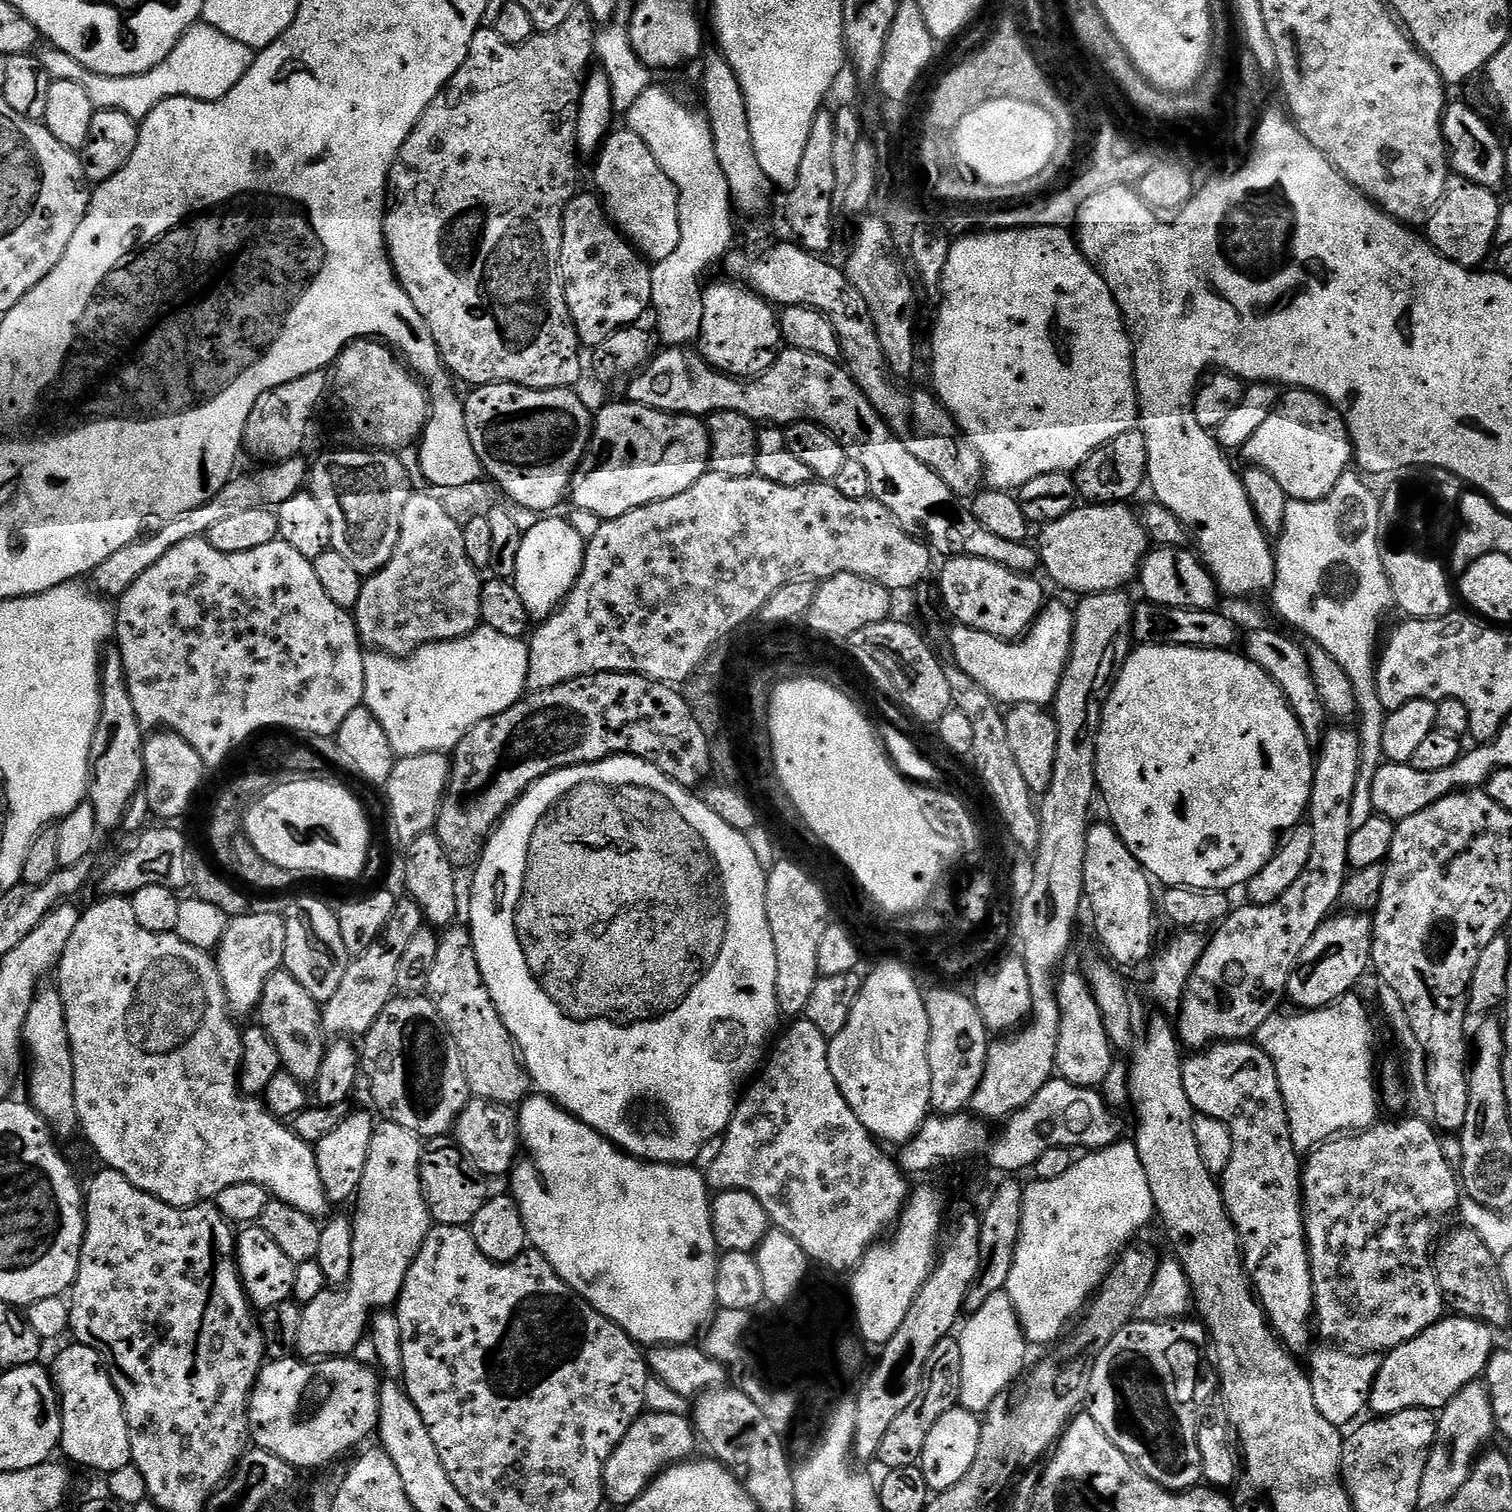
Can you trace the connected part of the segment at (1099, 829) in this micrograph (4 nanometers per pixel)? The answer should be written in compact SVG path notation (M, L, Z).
M1093 823L1088 829L1086 838L1086 866L1084 867L1084 894L1087 907L1092 907L1092 920L1096 923L1096 932L1104 943L1107 955L1118 966L1124 964L1140 964L1147 961L1153 955L1152 943L1156 940L1156 912L1158 916L1158 904L1152 901L1153 881L1150 879L1144 867L1130 854L1126 842L1116 833L1111 823Z

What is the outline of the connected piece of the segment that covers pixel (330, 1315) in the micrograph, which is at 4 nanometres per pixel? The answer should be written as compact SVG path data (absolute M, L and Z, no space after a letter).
M384 1120L376 1124L374 1134L370 1138L370 1150L366 1158L366 1170L362 1174L362 1182L360 1183L360 1191L355 1197L356 1212L360 1216L353 1215L351 1217L352 1228L354 1229L354 1258L352 1259L352 1275L349 1276L347 1284L337 1287L335 1290L325 1290L318 1294L318 1298L307 1301L302 1307L302 1323L298 1325L298 1338L294 1345L295 1351L300 1352L299 1355L304 1358L348 1358L353 1355L352 1352L360 1344L360 1339L365 1339L366 1333L370 1328L370 1317L381 1311L388 1310L393 1307L400 1299L400 1291L406 1282L406 1274L410 1270L410 1266L414 1262L414 1258L418 1258L418 1254L422 1250L422 1246L428 1237L430 1227L430 1217L428 1215L428 1204L424 1201L424 1191L422 1190L422 1182L420 1181L420 1163L426 1151L425 1145L420 1145L422 1138L417 1132L406 1130L406 1126L396 1124L393 1120Z

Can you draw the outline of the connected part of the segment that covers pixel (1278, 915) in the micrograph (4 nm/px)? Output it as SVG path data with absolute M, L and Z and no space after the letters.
M1352 726L1332 727L1325 731L1322 747L1314 760L1316 773L1312 779L1312 797L1306 813L1306 822L1312 827L1312 845L1306 870L1298 874L1298 882L1294 882L1294 886L1290 886L1290 890L1286 890L1286 894L1282 894L1278 902L1269 904L1244 902L1241 908L1240 905L1233 907L1228 917L1220 921L1218 927L1211 933L1212 940L1210 936L1198 966L1192 971L1192 977L1188 979L1188 990L1184 993L1178 1009L1180 1015L1178 1039L1185 1049L1203 1050L1230 1040L1251 1041L1262 1026L1262 1022L1277 1015L1281 1007L1279 1004L1285 1003L1290 974L1300 963L1302 950L1306 950L1306 942L1310 942L1310 938L1314 938L1314 934L1322 927L1325 920L1333 915L1332 907L1340 904L1342 886L1350 871L1348 851L1350 834L1353 830L1350 810L1354 803L1354 786L1358 786L1360 777L1360 733Z

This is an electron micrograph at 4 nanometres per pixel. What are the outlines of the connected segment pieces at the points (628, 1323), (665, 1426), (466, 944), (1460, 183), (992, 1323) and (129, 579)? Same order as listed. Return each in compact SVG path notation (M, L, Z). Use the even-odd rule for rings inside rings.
M543 1094L529 1095L519 1105L518 1132L522 1137L523 1147L525 1144L529 1154L532 1155L532 1168L536 1171L537 1182L540 1183L540 1188L534 1189L532 1196L524 1184L518 1185L516 1192L514 1191L514 1199L520 1206L520 1213L528 1231L529 1245L556 1267L556 1273L583 1300L590 1302L590 1306L594 1306L603 1316L613 1320L637 1344L655 1346L658 1344L686 1344L695 1341L697 1339L695 1336L701 1335L702 1329L712 1320L718 1308L716 1302L718 1249L712 1229L712 1202L705 1173L701 1169L699 1172L696 1166L650 1164L647 1160L638 1160L635 1156L629 1156L627 1152L617 1148L611 1140L607 1140L603 1134L596 1132L588 1124L584 1124L565 1108L561 1108L551 1096Z
M645 1411L636 1419L634 1426L626 1430L626 1438L618 1442L614 1454L604 1467L604 1499L609 1505L617 1504L620 1510L633 1504L653 1480L673 1464L691 1457L698 1445L698 1435L693 1421L687 1415Z
M449 927L441 937L438 958L429 974L427 995L435 1002L460 1051L467 1054L464 1069L471 1095L482 1100L493 1100L495 1104L519 1105L533 1087L532 1077L524 1067L516 1041L500 1017L480 973L479 960L472 949L471 931L467 927L456 927Z
M1459 178L1453 179L1448 186L1448 193L1442 198L1442 202L1440 205L1434 210L1434 214L1431 218L1428 219L1428 223L1426 225L1426 239L1429 244L1432 245L1436 251L1441 252L1443 256L1446 258L1450 258L1455 264L1461 264L1463 268L1471 268L1473 270L1479 269L1481 267L1480 264L1484 259L1488 256L1488 251L1491 248L1494 248L1496 244L1496 231L1498 230L1498 214L1500 213L1500 205L1502 203L1501 197L1496 197L1497 193L1493 191L1491 188L1483 188L1482 186L1478 186L1474 182L1470 182L1469 180L1462 180Z
M1007 1291L996 1292L986 1298L986 1302L982 1302L982 1310L971 1313L967 1319L963 1321L964 1329L962 1324L958 1332L962 1350L962 1390L959 1407L983 1414L988 1411L990 1402L998 1398L998 1394L1011 1389L1016 1375L1025 1371L1024 1359L1028 1356L1030 1344L1024 1335L1024 1327L1020 1325L1020 1315L1010 1302Z
M304 458L283 460L280 464L268 464L257 468L260 469L249 476L237 475L229 480L226 486L222 486L222 490L218 490L218 494L214 494L214 498L210 498L202 506L194 506L194 510L186 510L186 514L178 514L173 520L163 521L155 530L130 542L130 546L122 546L122 550L110 554L110 558L106 558L106 562L102 562L102 566L98 566L96 571L91 573L91 583L109 597L122 597L126 590L130 590L130 586L134 586L134 582L138 582L138 578L142 578L142 574L146 574L146 570L150 570L150 566L154 566L154 562L158 562L158 558L174 550L174 546L190 538L207 537L208 531L217 522L223 522L233 514L255 508L279 506L286 502L286 498L294 498L294 494L305 491L310 480L310 464L309 461L304 461Z

